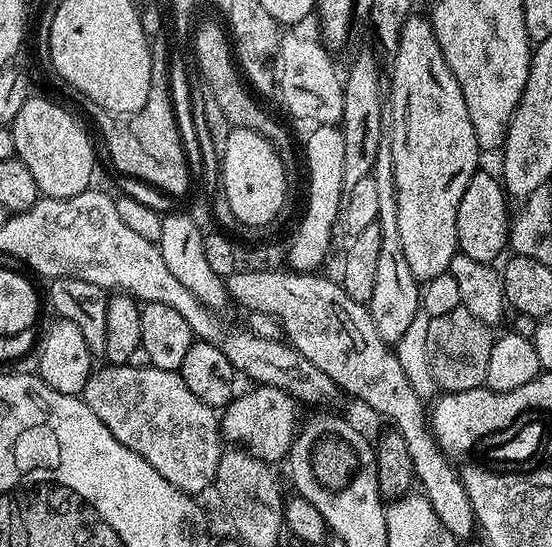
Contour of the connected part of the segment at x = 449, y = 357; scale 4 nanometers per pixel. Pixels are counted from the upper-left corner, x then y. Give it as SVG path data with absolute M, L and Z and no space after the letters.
M462 305L452 312L428 320L426 348L429 349L430 368L436 386L446 394L467 392L484 386L488 375L489 353L492 352L494 334L490 326L465 309Z

